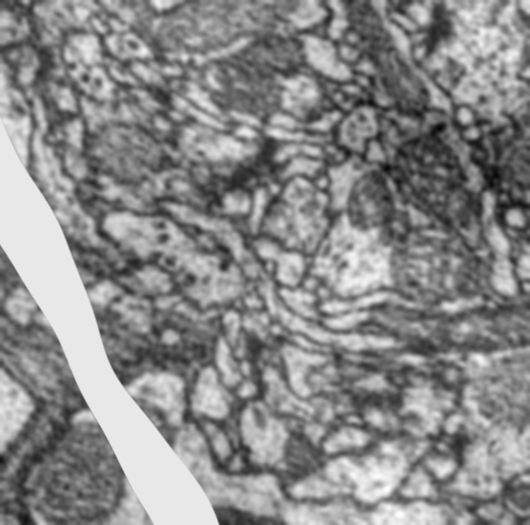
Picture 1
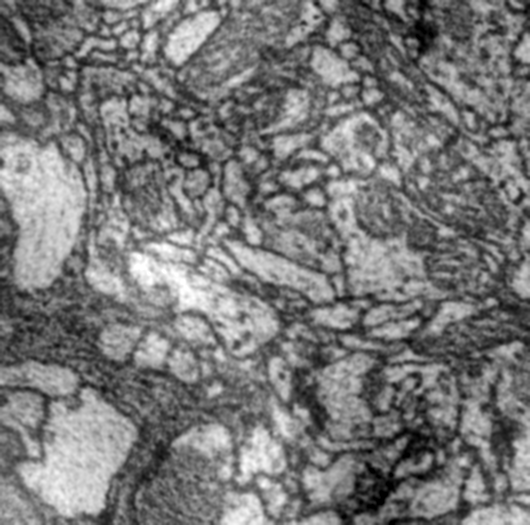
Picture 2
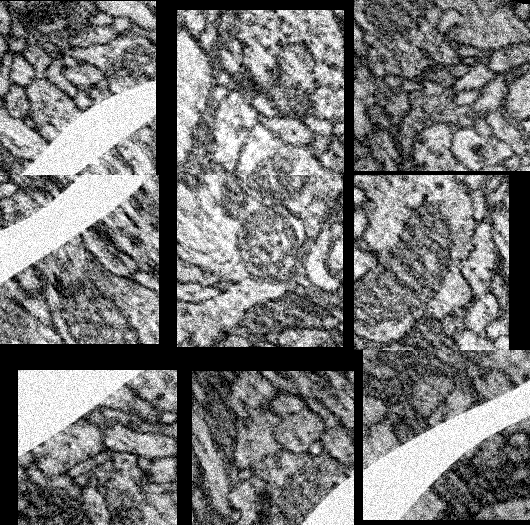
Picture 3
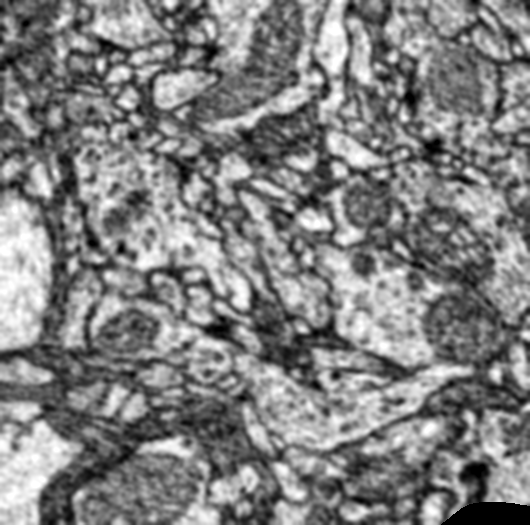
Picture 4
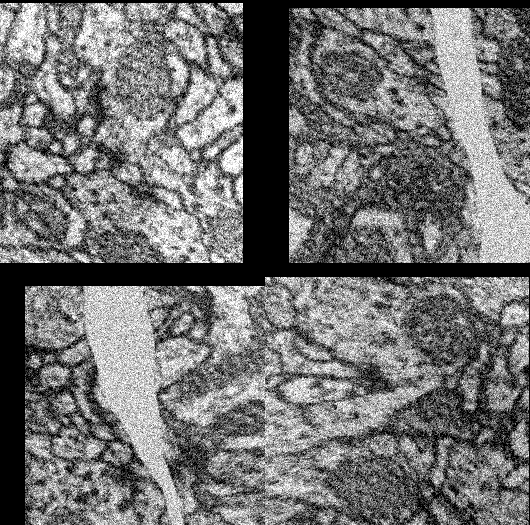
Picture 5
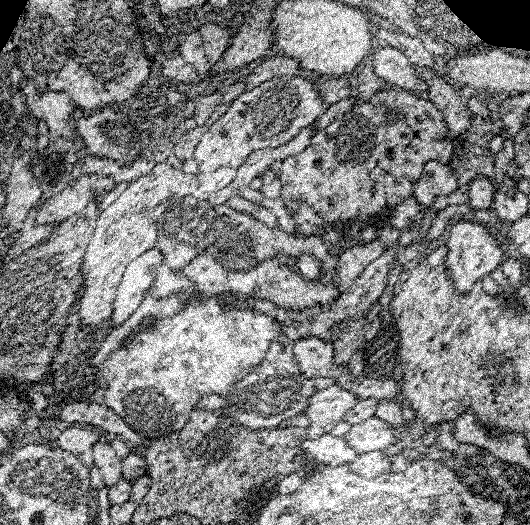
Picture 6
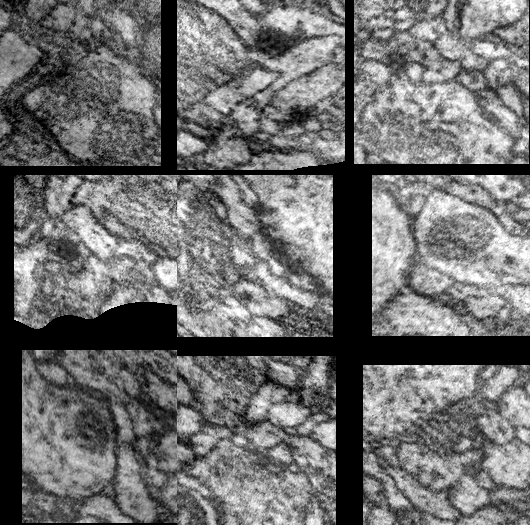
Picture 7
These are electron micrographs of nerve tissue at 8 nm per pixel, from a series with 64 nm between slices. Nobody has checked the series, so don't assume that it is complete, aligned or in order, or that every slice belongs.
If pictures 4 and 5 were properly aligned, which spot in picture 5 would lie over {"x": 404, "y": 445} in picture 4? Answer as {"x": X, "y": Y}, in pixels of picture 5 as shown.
{"x": 389, "y": 460}

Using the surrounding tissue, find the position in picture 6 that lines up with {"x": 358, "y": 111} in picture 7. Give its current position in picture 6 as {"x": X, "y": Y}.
{"x": 421, "y": 90}

